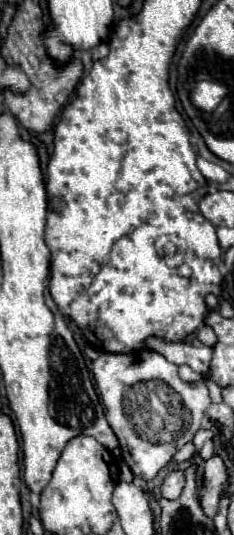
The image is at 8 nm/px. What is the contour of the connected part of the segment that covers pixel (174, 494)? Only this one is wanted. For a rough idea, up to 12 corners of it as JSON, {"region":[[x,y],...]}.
{"region":[[171,470],[163,480],[161,494],[169,500],[179,498],[185,486],[185,472]]}

